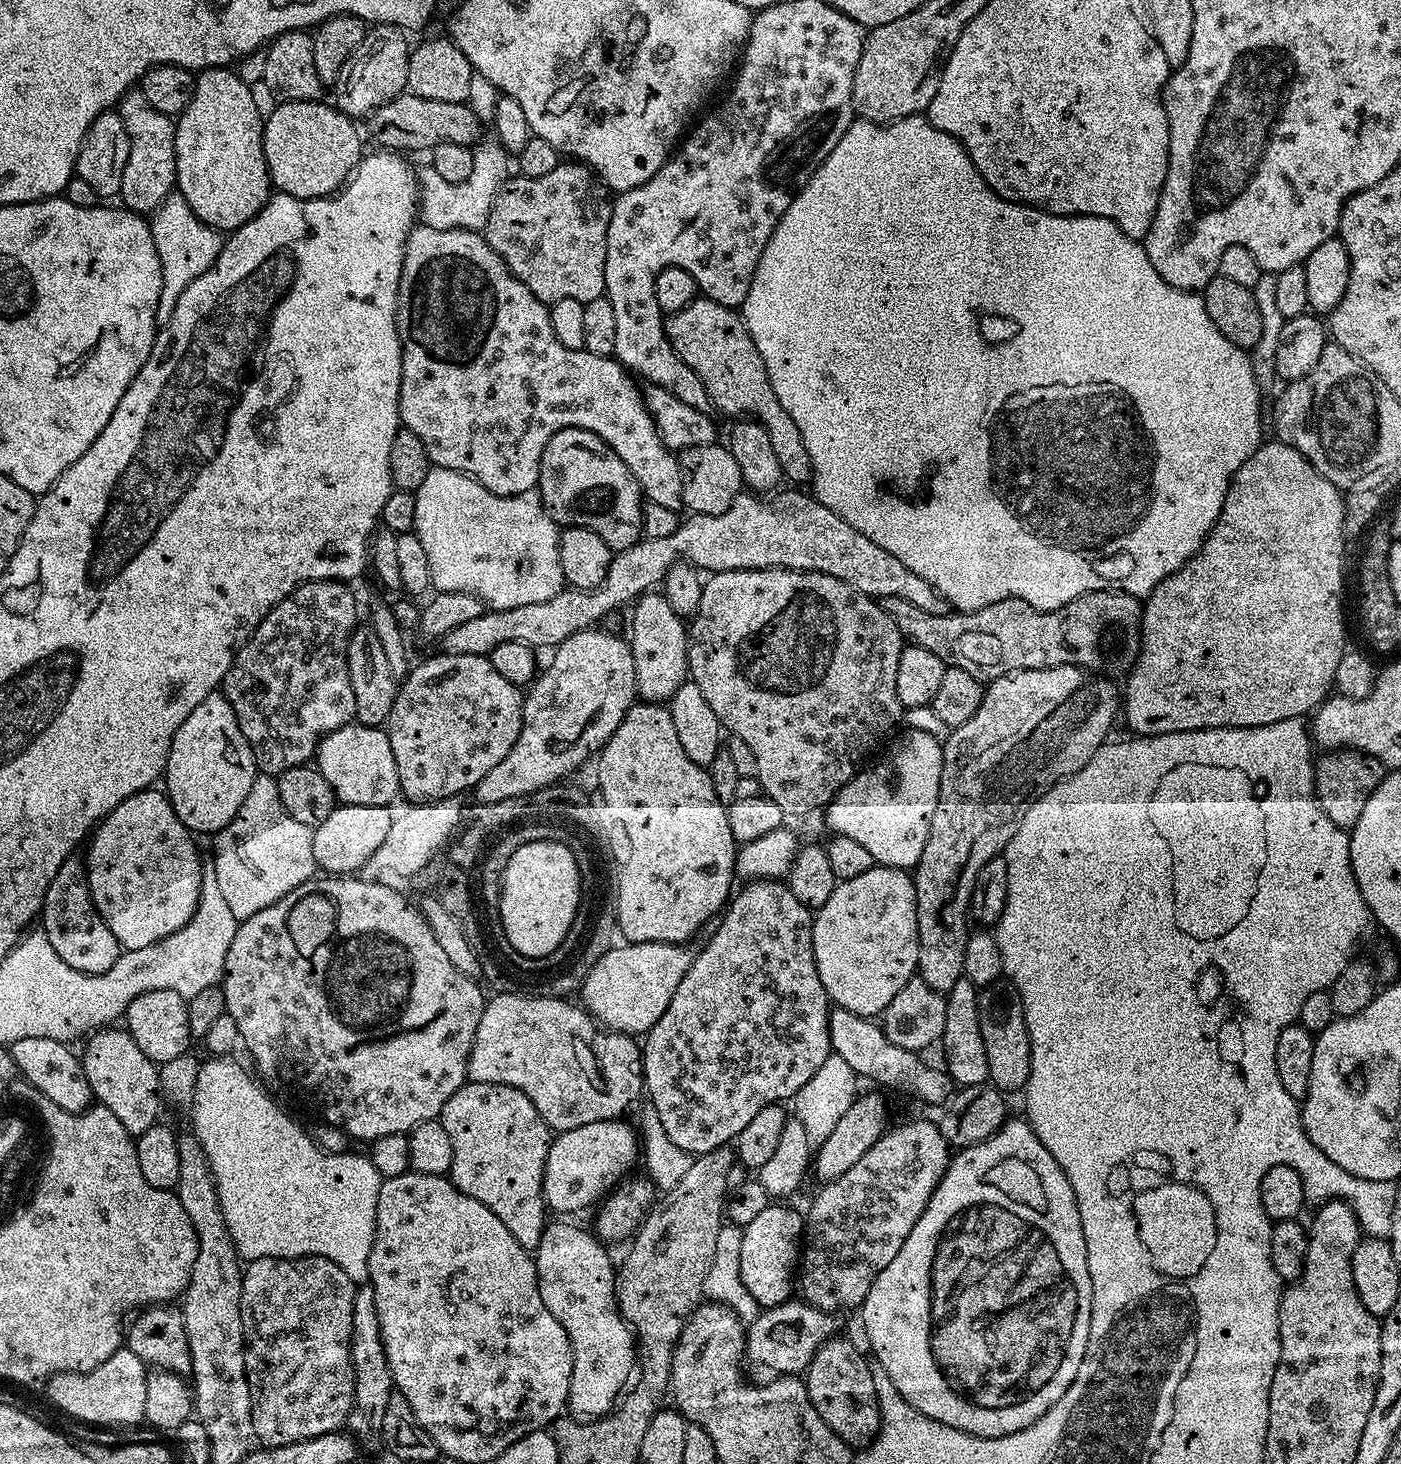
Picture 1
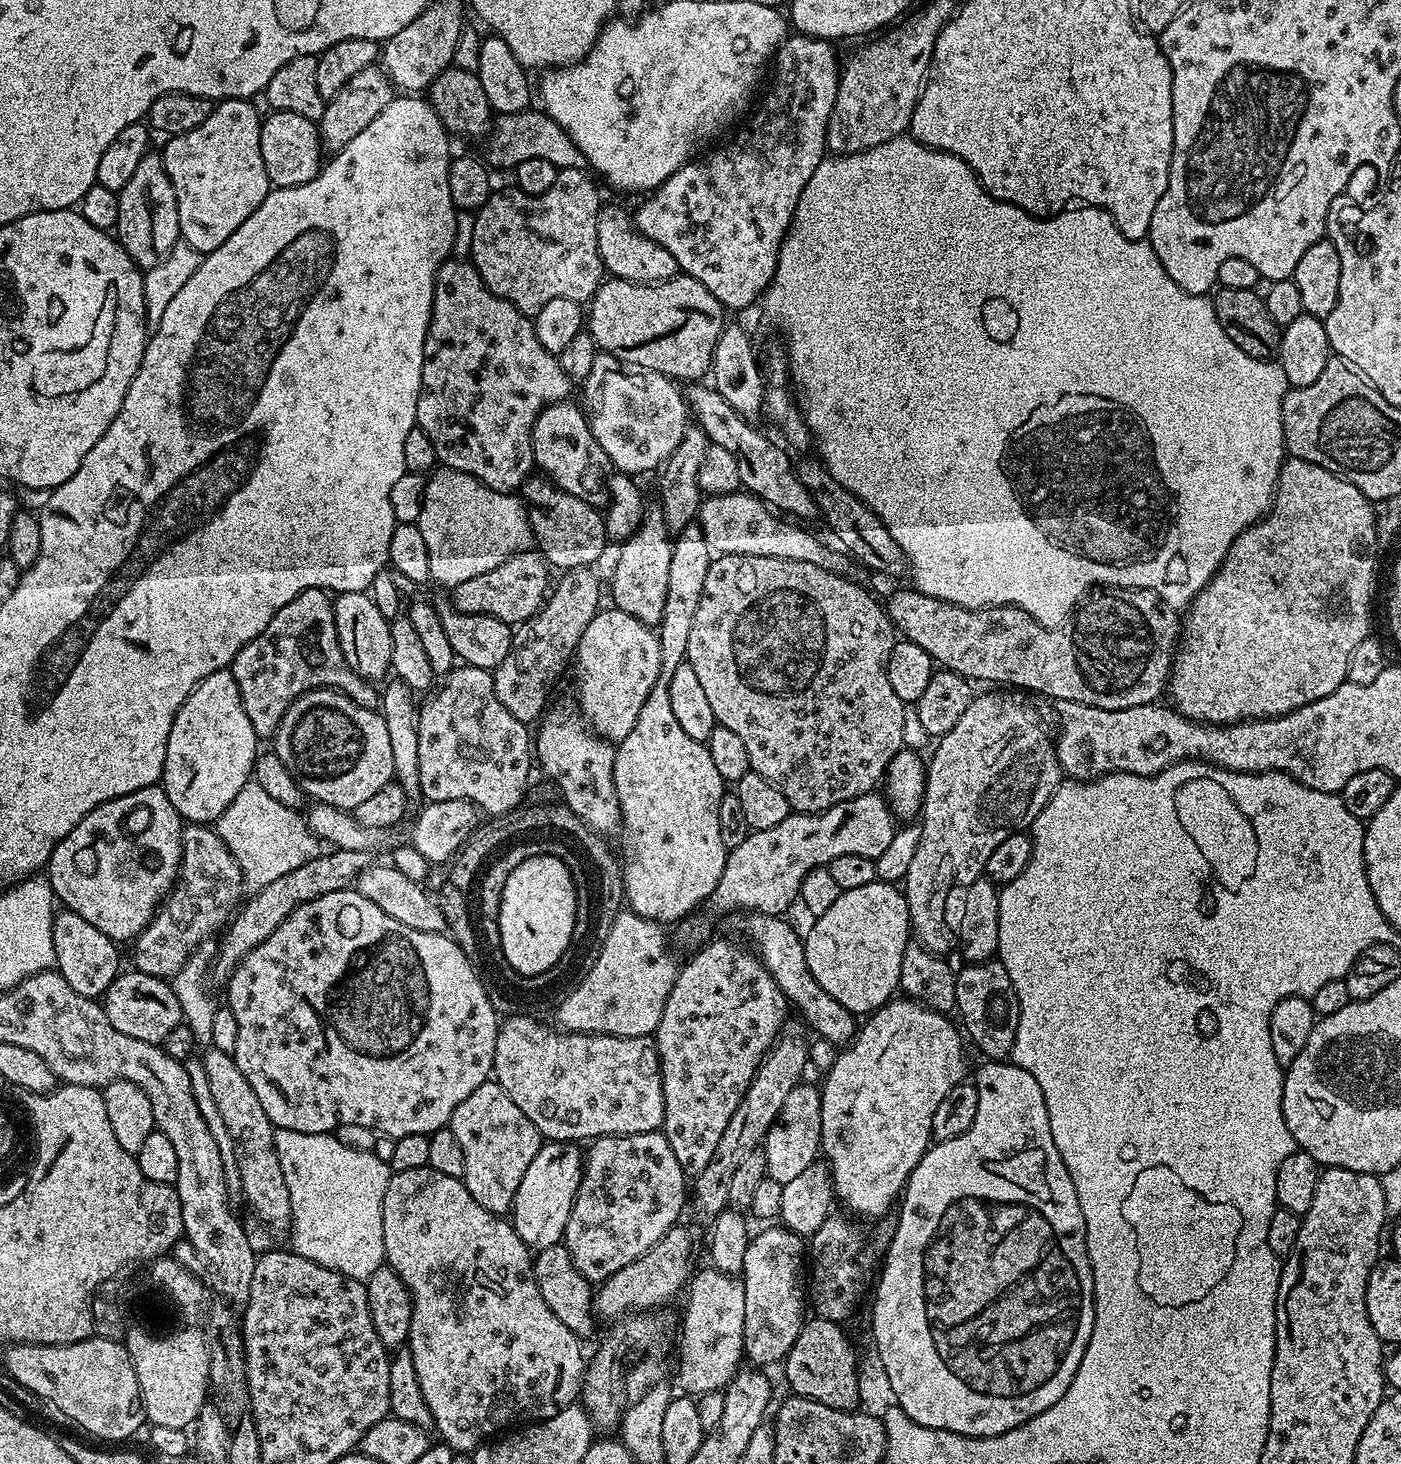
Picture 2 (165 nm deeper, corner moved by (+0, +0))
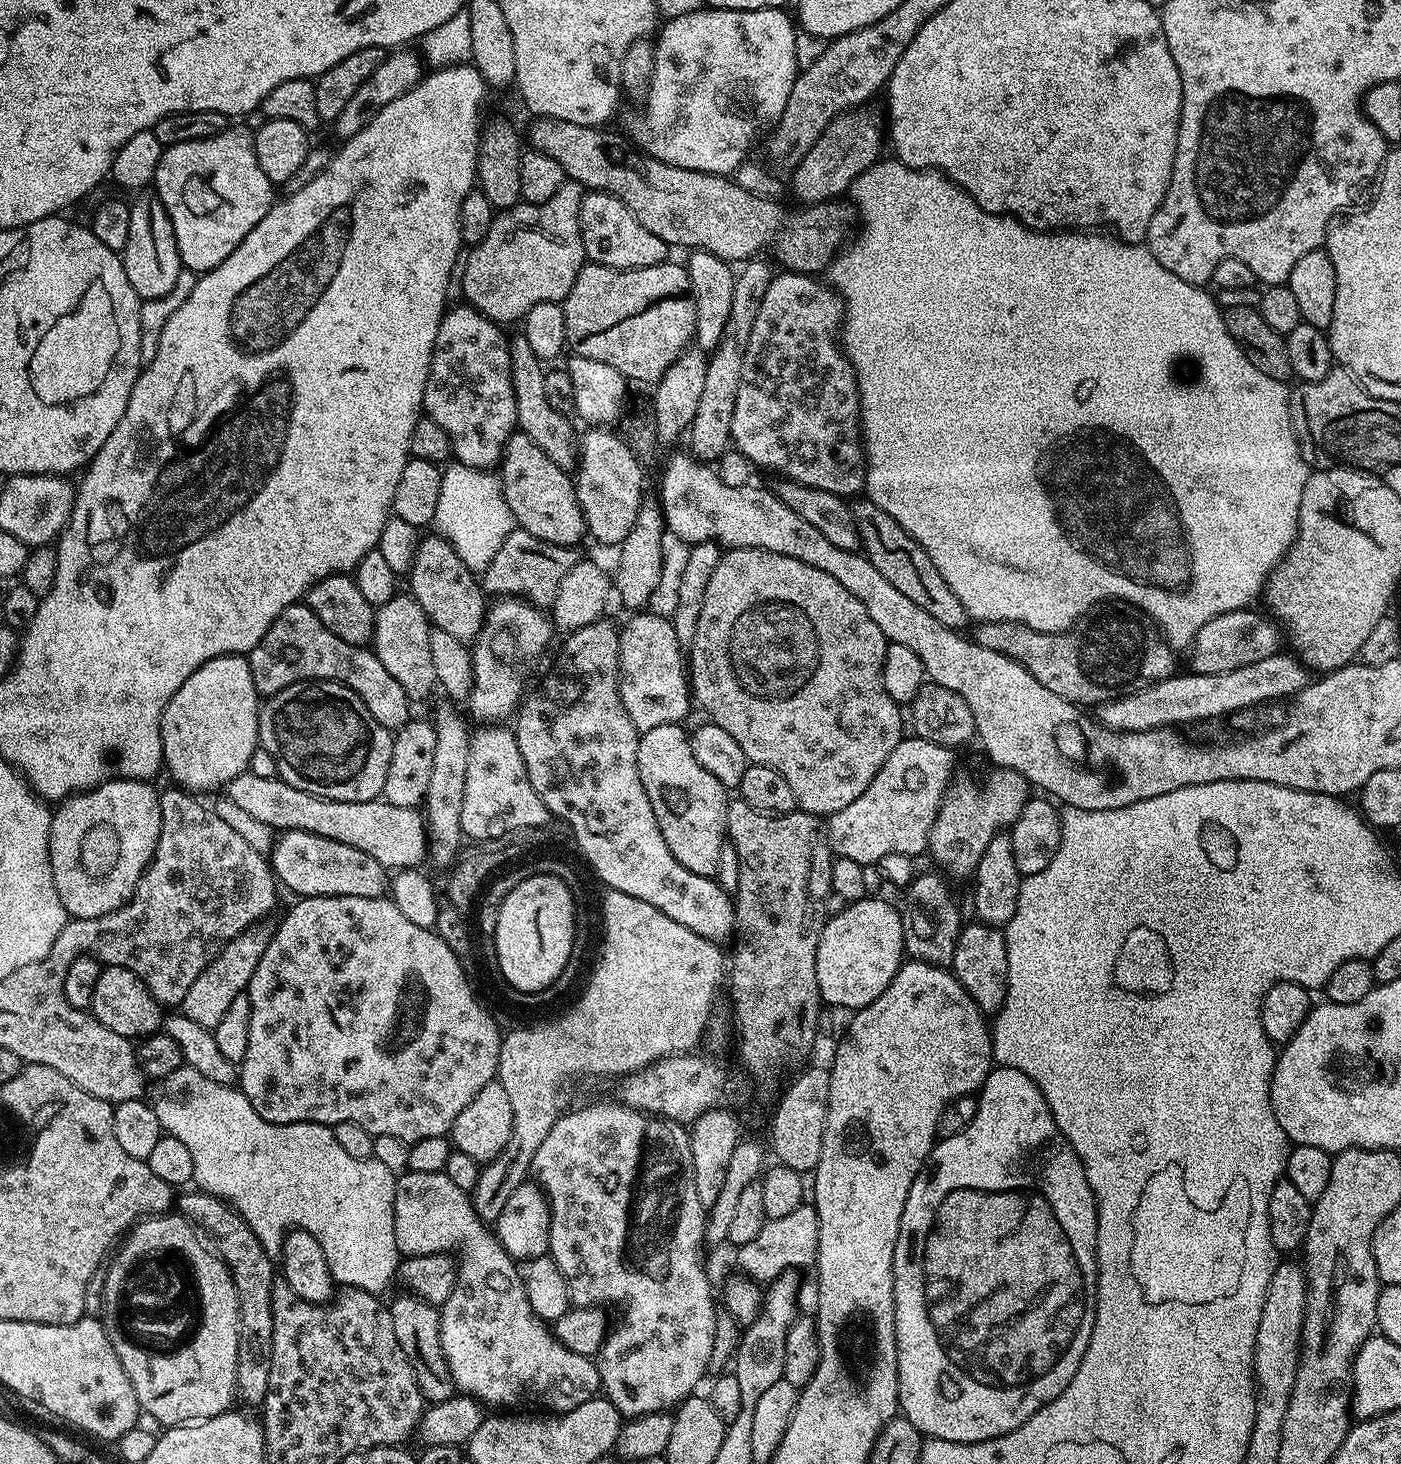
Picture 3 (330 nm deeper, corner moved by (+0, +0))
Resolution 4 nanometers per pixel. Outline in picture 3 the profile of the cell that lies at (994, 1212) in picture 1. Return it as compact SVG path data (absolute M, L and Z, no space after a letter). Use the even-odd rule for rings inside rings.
M993 1067L988 1073L988 1079L984 1081L983 1088L979 1089L974 1118L961 1132L945 1140L940 1140L933 1147L924 1167L914 1178L914 1182L910 1186L910 1194L906 1198L906 1206L902 1214L902 1226L898 1234L898 1242L894 1246L892 1281L894 1282L894 1326L896 1327L896 1345L898 1346L899 1411L902 1413L903 1419L910 1421L925 1437L934 1440L962 1442L963 1444L998 1438L1002 1434L1013 1432L1015 1428L1025 1424L1037 1410L1046 1406L1054 1398L1058 1398L1058 1394L1062 1394L1062 1390L1066 1390L1066 1386L1070 1386L1070 1378L1074 1378L1086 1346L1090 1342L1090 1334L1096 1317L1096 1199L1090 1190L1090 1182L1086 1178L1078 1154L1074 1154L1067 1138L1056 1130L1056 1123L1052 1117L1052 1111L1048 1108L1046 1098L1038 1090L1036 1083L1030 1078L1026 1078L1026 1074L1022 1074L1022 1070Z

